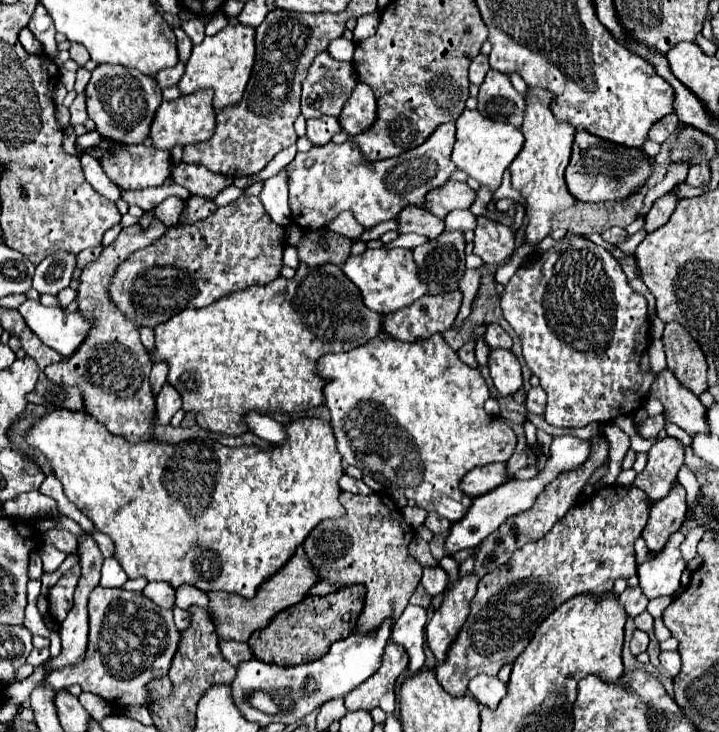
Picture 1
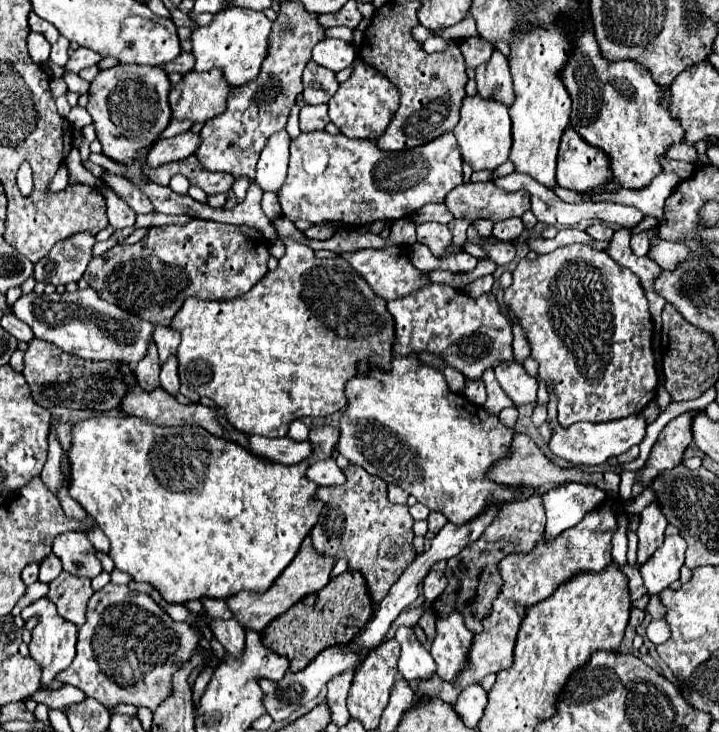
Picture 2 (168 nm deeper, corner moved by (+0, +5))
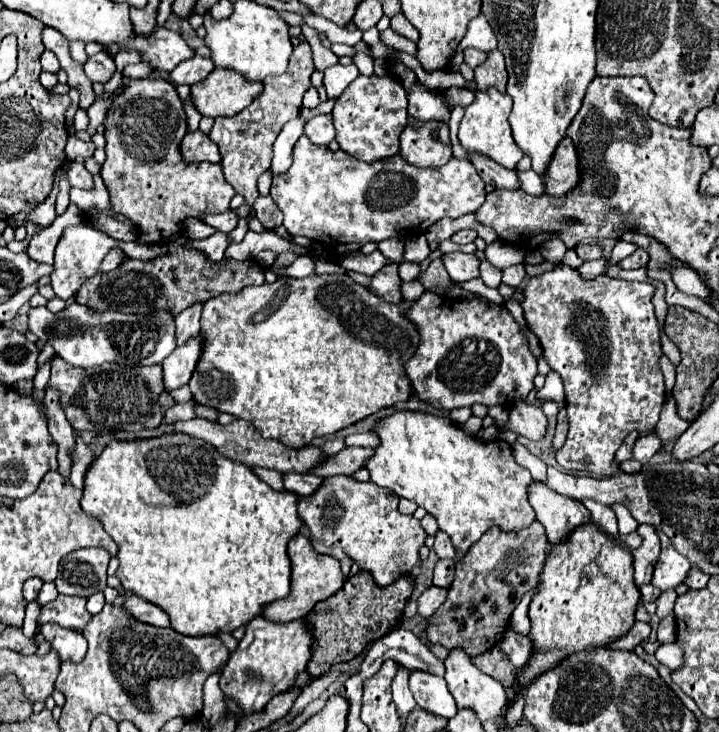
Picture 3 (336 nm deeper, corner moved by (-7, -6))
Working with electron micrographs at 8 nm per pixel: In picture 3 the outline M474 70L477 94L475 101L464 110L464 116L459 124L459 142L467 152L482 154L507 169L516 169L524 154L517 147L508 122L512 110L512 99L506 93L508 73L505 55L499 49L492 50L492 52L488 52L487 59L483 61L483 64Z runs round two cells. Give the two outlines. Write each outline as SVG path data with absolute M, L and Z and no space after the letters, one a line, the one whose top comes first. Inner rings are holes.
M499 49L488 52L487 59L474 70L477 91L487 92L490 88L496 88L499 92L506 93L508 84L506 60Z
M490 88L487 92L477 91L475 101L465 108L459 124L458 139L462 148L467 152L487 156L507 169L516 169L524 154L517 147L512 136L512 129L508 122L511 110L512 99L507 93L501 93L496 88Z

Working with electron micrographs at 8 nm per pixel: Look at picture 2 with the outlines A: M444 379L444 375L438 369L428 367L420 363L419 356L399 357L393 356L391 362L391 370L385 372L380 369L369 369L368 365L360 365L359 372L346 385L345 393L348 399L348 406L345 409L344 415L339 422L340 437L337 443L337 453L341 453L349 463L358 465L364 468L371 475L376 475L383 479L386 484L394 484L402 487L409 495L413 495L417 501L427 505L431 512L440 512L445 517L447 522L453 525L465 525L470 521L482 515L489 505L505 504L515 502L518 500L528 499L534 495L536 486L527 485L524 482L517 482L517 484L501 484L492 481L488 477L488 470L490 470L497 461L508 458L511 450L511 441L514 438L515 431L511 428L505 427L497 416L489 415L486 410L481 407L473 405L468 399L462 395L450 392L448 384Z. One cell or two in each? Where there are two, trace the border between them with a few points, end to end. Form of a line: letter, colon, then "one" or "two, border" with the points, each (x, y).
A: one

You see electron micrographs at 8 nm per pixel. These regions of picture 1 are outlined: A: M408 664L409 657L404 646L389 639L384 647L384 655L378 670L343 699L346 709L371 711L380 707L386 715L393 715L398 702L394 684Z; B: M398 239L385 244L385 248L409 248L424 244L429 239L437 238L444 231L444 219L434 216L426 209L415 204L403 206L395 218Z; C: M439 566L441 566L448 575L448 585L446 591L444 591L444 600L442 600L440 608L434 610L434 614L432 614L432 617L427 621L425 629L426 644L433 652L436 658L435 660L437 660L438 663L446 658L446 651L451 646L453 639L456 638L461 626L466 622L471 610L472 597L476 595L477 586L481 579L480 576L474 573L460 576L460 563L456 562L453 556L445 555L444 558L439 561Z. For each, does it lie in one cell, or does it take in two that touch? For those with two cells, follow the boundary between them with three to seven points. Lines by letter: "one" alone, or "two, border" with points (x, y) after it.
A: one
B: two, border (399, 234), (414, 232), (429, 238)
C: one

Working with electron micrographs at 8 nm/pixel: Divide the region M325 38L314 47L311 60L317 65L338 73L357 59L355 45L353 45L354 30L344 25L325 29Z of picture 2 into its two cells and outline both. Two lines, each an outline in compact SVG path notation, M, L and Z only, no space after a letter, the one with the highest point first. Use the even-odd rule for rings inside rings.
M344 25L331 28L329 27L328 29L325 29L324 34L325 38L339 38L346 41L346 43L353 43L354 30L350 29L349 27L344 27Z
M324 38L314 47L311 60L336 74L352 65L357 59L357 52L353 43L339 38Z

